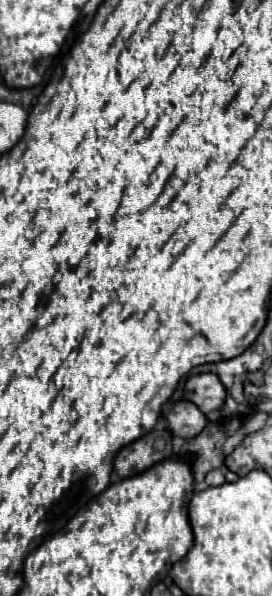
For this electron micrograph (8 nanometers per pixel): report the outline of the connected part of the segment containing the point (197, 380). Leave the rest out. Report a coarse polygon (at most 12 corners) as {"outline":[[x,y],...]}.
{"outline":[[215,374],[187,380],[185,396],[201,412],[221,410],[225,386]]}

